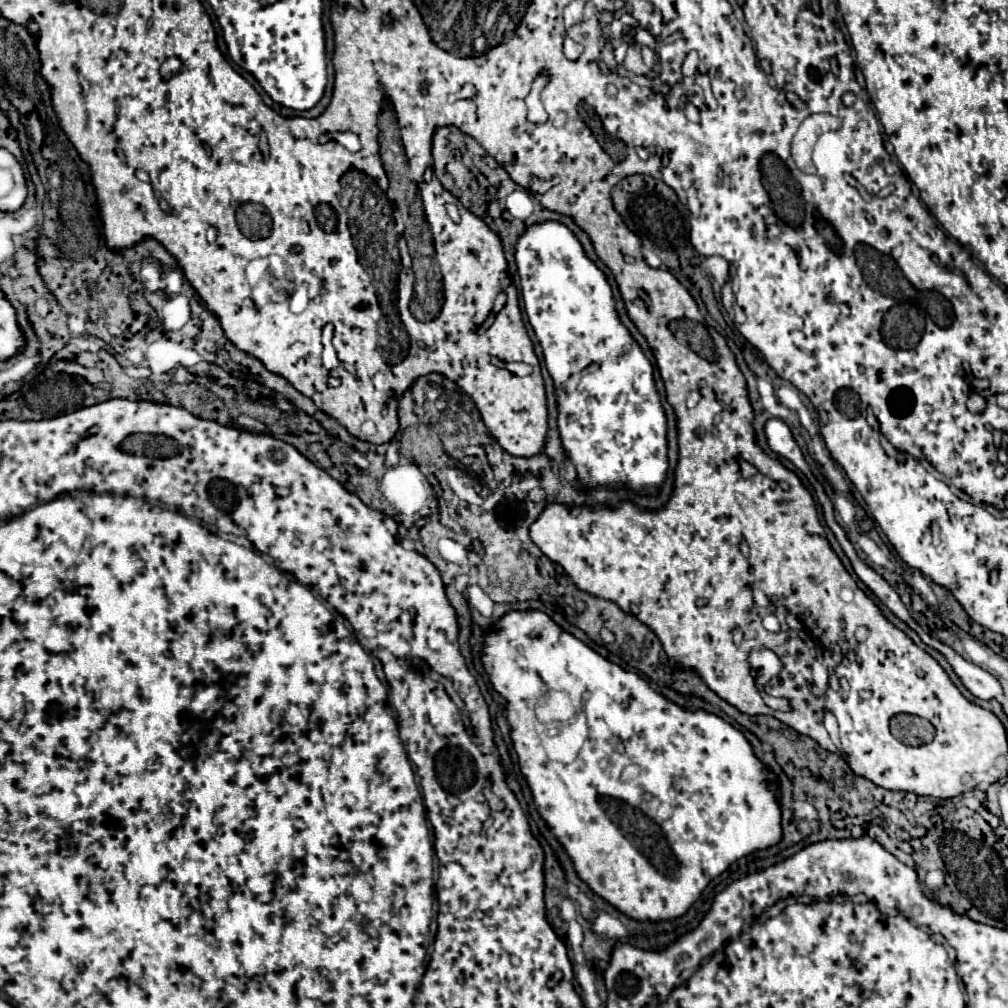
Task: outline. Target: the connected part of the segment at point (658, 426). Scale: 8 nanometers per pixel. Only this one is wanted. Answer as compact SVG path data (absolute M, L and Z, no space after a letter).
M541 222L531 226L517 242L517 268L519 268L519 276L521 276L521 294L523 294L523 302L525 302L525 310L529 316L529 322L539 338L539 344L543 348L545 354L545 364L547 370L551 372L553 380L565 380L565 390L559 390L559 430L561 430L561 438L563 438L563 446L565 452L569 456L569 462L575 466L579 482L583 486L597 486L597 484L617 484L617 486L629 486L641 492L649 492L653 494L653 486L661 486L665 472L667 472L667 426L665 426L665 412L659 404L659 394L655 390L655 382L653 382L653 368L649 364L649 360L645 358L643 350L639 348L639 344L629 336L627 328L619 322L617 310L615 310L615 302L613 302L613 294L611 288L607 284L607 278L603 276L603 272L585 256L579 240L575 238L575 234L559 224L559 222Z

